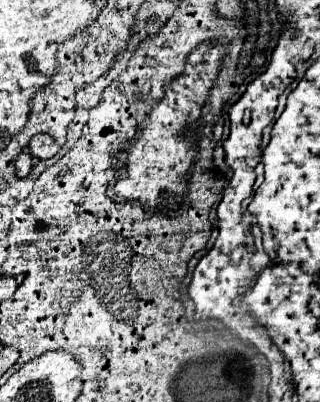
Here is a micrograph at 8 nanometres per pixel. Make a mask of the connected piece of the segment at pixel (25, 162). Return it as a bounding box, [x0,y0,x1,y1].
[16,151,36,177]

